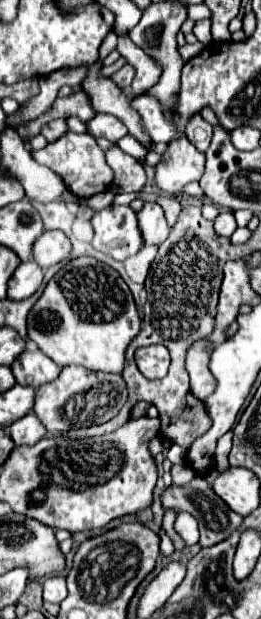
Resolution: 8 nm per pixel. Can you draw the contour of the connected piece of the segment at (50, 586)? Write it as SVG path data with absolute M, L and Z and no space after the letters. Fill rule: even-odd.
M62 575L48 577L42 587L44 587L44 601L48 601L48 603L62 603L64 597L68 595L66 579Z

